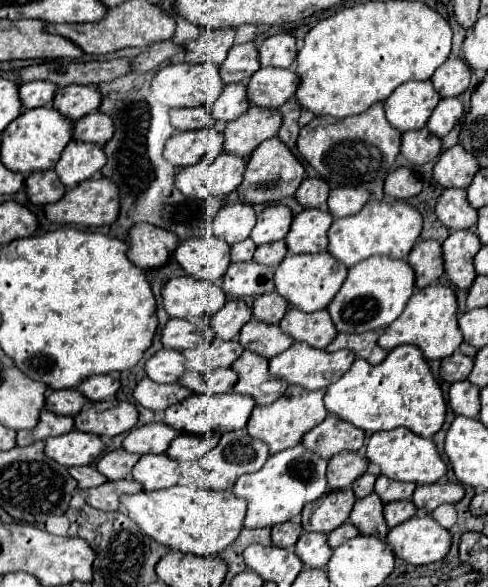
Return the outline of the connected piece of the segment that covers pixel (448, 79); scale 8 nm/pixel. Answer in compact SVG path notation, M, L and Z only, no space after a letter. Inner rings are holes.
M449 58L435 70L431 82L441 98L459 96L469 86L469 68L463 60Z

